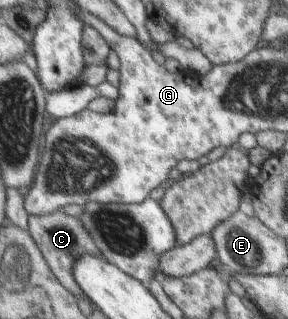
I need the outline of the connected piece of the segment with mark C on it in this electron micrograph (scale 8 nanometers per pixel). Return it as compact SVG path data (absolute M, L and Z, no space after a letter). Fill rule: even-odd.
M57 210L52 214L44 216L28 216L28 234L35 242L44 262L49 267L53 277L64 287L71 295L83 295L80 286L77 285L75 277L73 277L72 269L75 265L76 257L81 257L85 254L101 256L100 250L96 247L91 235L84 228L83 222L78 218L64 215L61 210Z

